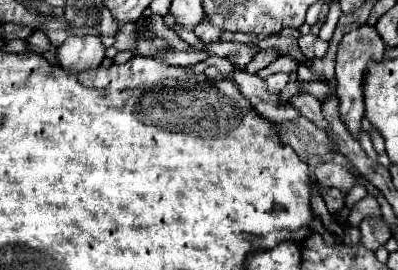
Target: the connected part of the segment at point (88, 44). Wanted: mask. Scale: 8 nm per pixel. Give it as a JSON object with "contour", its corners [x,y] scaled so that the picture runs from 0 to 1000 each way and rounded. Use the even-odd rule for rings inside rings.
{"contour":[[[244,130],[173,137],[143,181],[143,233],[163,263],[219,263],[244,256],[264,219],[264,174]]]}

